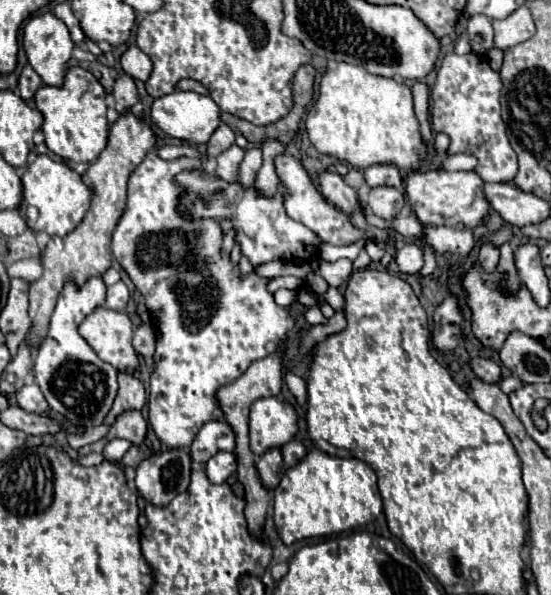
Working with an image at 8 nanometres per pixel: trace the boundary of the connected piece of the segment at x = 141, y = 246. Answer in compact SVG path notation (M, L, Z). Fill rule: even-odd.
M149 152L129 176L127 208L111 242L113 256L143 294L145 304L161 332L155 354L159 360L149 382L149 422L165 448L187 448L205 422L223 420L223 412L215 400L215 390L237 380L255 360L275 352L277 344L293 328L293 318L287 308L277 306L273 294L265 290L267 280L253 272L247 278L241 278L237 268L229 264L229 258L221 256L219 250L223 232L219 222L189 222L177 212L181 190L173 184L173 176L181 170L193 168L201 168L195 158L177 158L167 162L155 152Z

